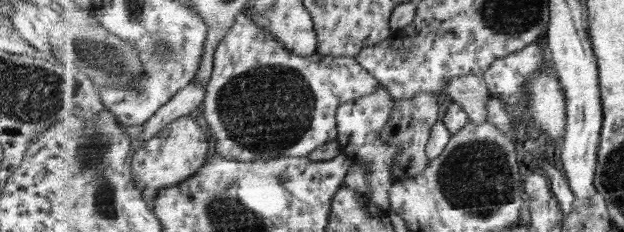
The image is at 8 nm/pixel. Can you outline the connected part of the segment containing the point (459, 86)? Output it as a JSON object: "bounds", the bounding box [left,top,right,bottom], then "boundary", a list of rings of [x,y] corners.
{"bounds":[444,75,493,125],"boundary":[[[484,75],[456,76],[446,86],[444,94],[463,107],[471,123],[480,125],[488,122],[486,106],[493,94]]]}

